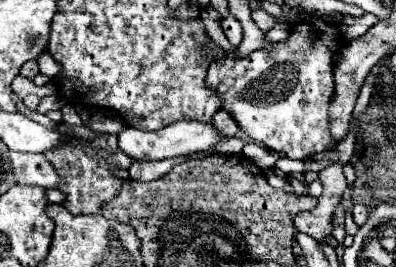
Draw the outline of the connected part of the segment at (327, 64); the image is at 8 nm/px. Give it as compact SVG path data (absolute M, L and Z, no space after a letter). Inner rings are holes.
M305 17L303 23L297 23L291 31L291 37L283 43L273 43L265 49L253 51L243 59L233 61L235 83L231 89L221 89L221 75L213 73L213 67L207 69L205 83L223 99L223 109L231 113L237 125L255 141L265 145L271 151L285 151L289 159L307 159L315 153L327 151L331 145L329 135L329 103L333 97L333 59L339 49L339 29L323 17Z

